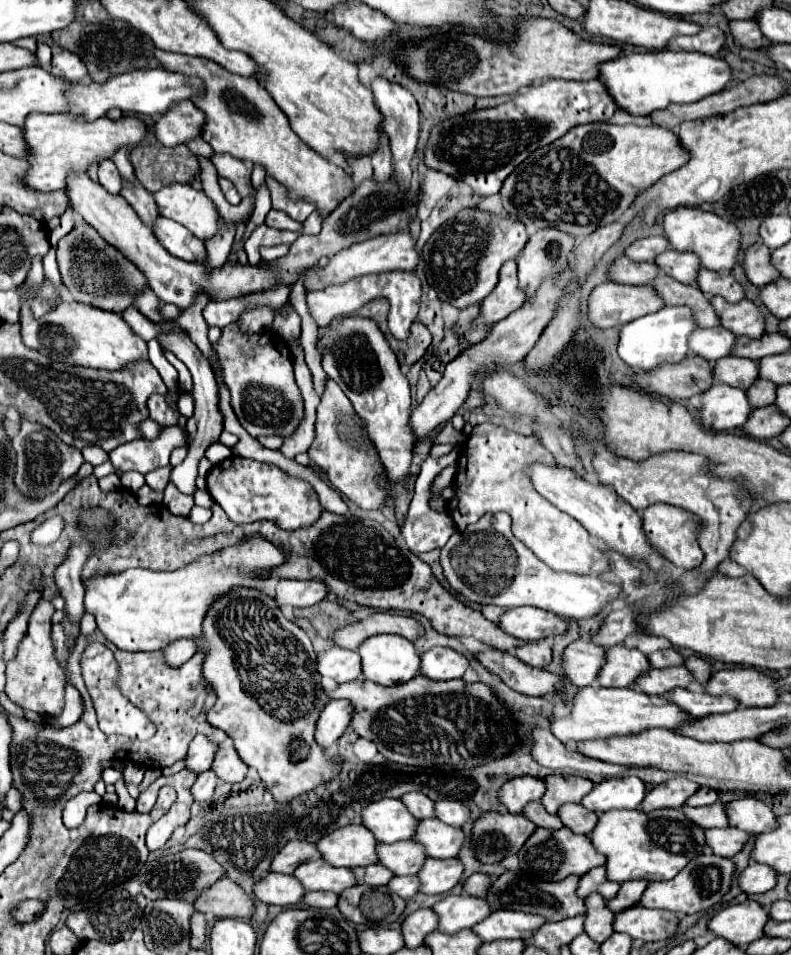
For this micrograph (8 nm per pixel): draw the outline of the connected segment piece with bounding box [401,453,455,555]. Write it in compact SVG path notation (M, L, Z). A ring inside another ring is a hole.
M449 453L449 455L443 457L443 459L427 457L427 459L423 461L421 473L419 473L419 477L417 477L415 497L413 497L413 501L411 501L411 507L409 507L407 521L405 521L405 525L401 527L401 533L403 533L403 537L405 537L407 545L409 545L409 549L411 549L415 555L425 553L425 551L431 551L431 549L435 549L435 547L443 547L443 545L449 541L449 537L455 533L455 523L451 521L451 515L445 513L445 511L443 511L443 513L437 513L437 511L433 511L433 509L429 507L429 485L431 485L431 481L433 481L433 477L435 477L443 467L449 465L449 461L455 461L455 453Z

